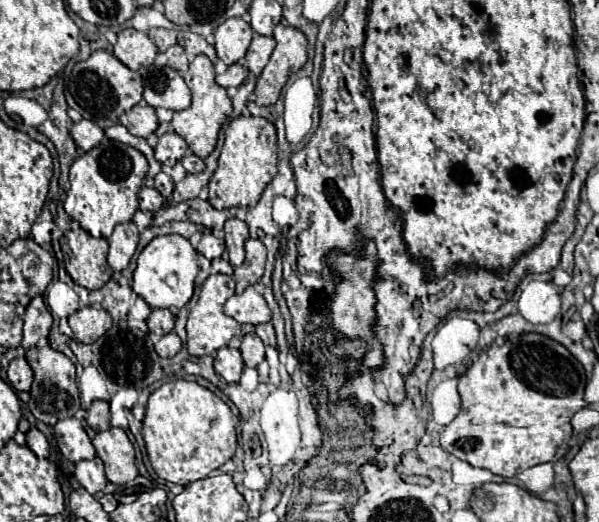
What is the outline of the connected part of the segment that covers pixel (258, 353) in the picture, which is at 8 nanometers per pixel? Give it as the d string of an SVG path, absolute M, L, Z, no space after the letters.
M256 333L244 335L242 345L240 345L240 353L244 357L246 367L256 367L264 359L264 343L262 343L262 339Z

